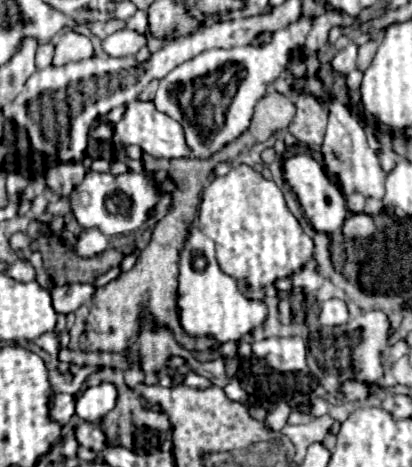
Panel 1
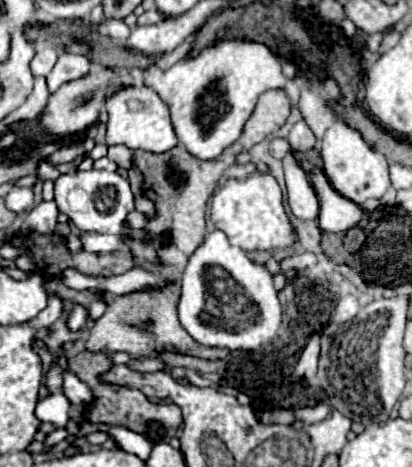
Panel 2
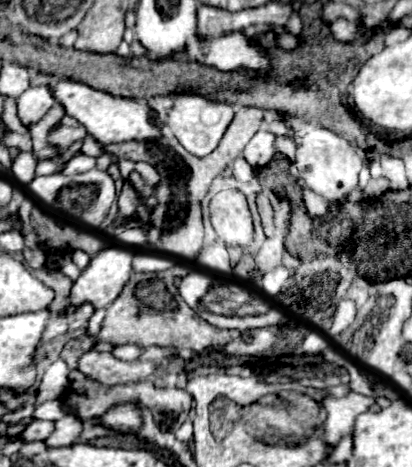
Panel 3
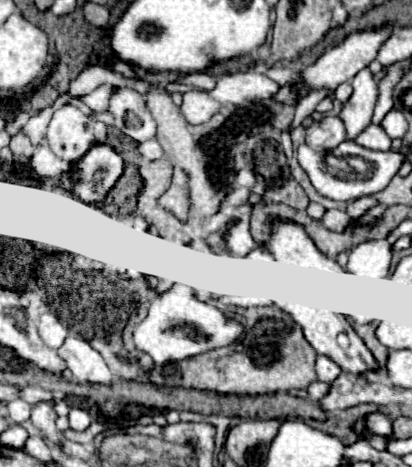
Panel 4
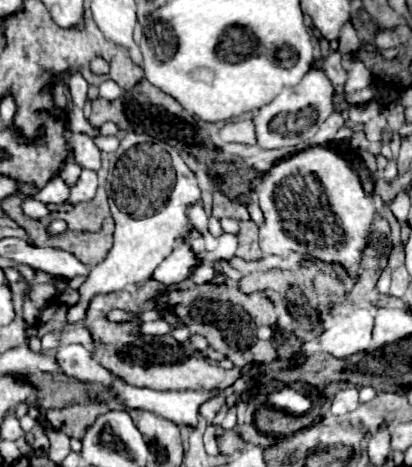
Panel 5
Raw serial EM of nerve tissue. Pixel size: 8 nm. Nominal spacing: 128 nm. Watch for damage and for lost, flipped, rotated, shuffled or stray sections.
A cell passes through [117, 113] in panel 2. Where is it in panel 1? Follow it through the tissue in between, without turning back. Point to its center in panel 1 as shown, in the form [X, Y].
[159, 136]

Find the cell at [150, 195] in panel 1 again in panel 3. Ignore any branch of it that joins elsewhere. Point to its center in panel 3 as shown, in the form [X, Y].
[76, 205]

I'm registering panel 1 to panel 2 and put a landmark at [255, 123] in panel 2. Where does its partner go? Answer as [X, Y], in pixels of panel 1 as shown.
[252, 132]

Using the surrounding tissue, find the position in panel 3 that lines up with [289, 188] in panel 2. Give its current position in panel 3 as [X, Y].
[267, 191]

